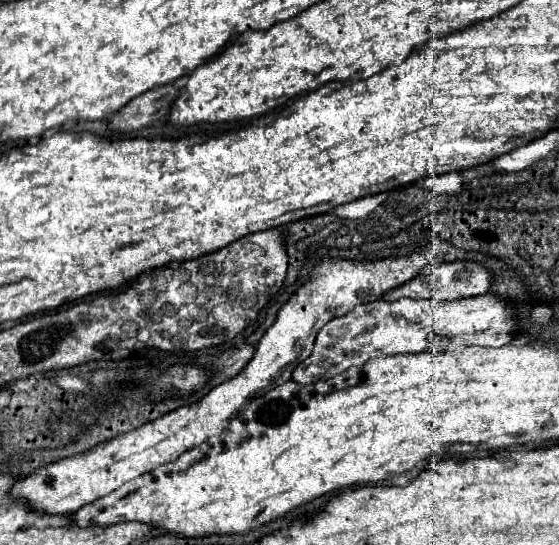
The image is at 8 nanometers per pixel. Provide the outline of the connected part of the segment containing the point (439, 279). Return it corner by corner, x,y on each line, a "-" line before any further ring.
447,262
447,264
435,266
429,274
415,276
411,282
387,292
383,298
397,300
407,296
407,298
429,298
435,302
449,302
449,300
461,300
461,298
485,294
489,290
489,282
491,282
491,274
475,262

